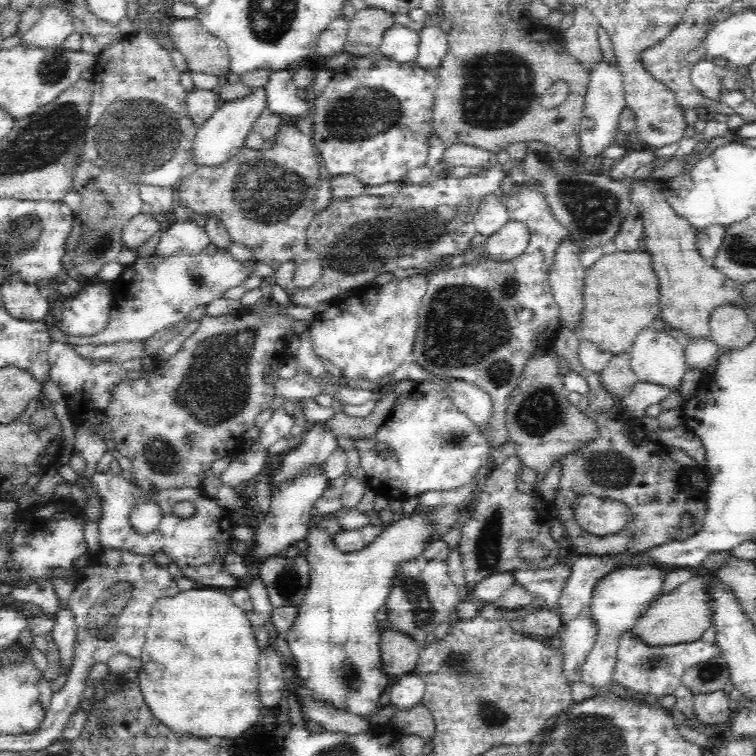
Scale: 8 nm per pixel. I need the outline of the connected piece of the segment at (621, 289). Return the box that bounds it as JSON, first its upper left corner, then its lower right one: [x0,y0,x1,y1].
[575,250,661,355]

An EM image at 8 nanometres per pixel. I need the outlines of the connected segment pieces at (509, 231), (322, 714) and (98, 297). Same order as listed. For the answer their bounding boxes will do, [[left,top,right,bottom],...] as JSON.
[[481,220,530,262],[300,696,369,735],[55,284,113,338]]

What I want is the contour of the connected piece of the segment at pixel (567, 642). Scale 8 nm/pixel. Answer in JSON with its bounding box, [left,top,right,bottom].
[560,612,596,686]

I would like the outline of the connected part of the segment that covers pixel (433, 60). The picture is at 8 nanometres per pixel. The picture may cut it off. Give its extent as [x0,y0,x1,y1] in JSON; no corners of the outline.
[418,26,448,72]

